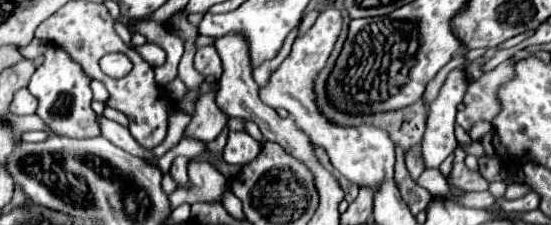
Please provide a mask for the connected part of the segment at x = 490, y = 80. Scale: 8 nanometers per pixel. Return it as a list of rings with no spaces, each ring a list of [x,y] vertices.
[[[506,60],[469,85],[463,98],[466,108],[458,112],[458,124],[466,132],[476,122],[492,122],[500,114],[502,104],[498,100],[498,90],[514,78],[514,64],[516,60]]]

